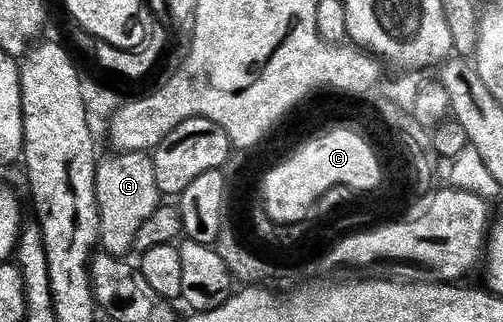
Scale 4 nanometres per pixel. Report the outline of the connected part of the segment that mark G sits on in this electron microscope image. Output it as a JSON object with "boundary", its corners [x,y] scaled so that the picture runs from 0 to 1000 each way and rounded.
{"boundary":[[[227,472],[205,481],[191,528],[191,627],[199,665],[199,770],[213,795],[250,801],[266,783],[278,702],[310,665],[318,599],[310,578],[306,503],[294,472]]]}

